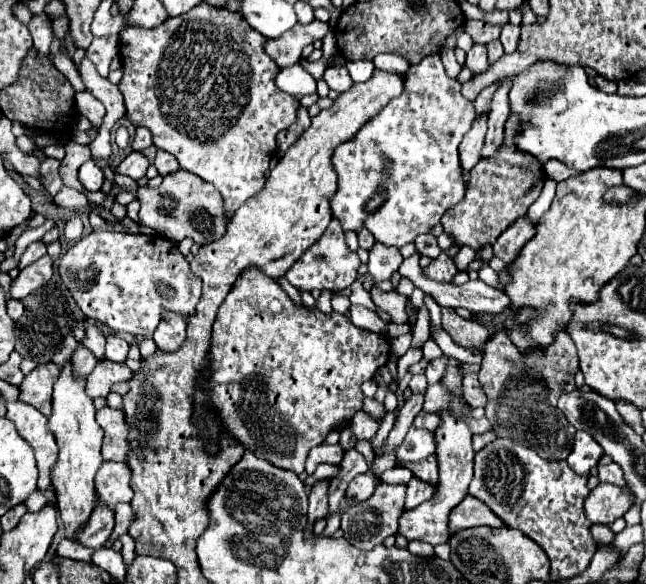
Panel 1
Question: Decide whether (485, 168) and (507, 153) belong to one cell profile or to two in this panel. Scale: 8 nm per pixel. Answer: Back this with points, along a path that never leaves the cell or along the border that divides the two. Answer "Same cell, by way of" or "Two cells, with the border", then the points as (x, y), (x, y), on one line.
Same cell, by way of (496, 160)

